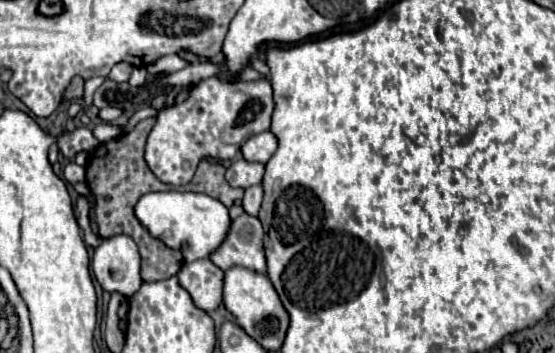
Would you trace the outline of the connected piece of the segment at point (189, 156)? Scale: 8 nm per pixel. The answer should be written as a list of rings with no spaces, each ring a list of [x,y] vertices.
[[[211,76],[211,78],[201,80],[199,84],[191,86],[187,100],[173,104],[173,106],[167,106],[157,114],[155,124],[153,124],[149,138],[147,138],[147,146],[145,146],[145,162],[147,162],[149,170],[161,182],[173,184],[173,186],[187,184],[187,182],[191,182],[201,160],[213,158],[217,162],[229,162],[239,154],[239,148],[243,146],[243,142],[247,138],[269,130],[271,112],[273,112],[271,84],[265,78],[253,80],[247,84],[243,84],[243,82],[239,84],[239,82],[227,82],[227,80],[221,80],[217,76]]]

